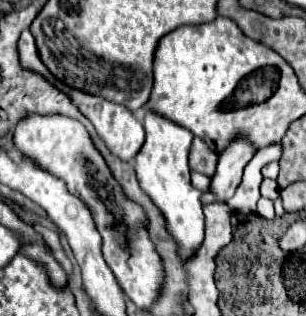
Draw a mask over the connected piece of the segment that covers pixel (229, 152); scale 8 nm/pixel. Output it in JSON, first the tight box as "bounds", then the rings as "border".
{"bounds":[210,135,254,201],"border":[[[240,135],[232,139],[232,143],[218,155],[218,171],[212,177],[210,185],[210,191],[218,197],[218,201],[226,201],[234,195],[236,187],[242,181],[242,171],[254,153],[254,143],[246,135]]]}

